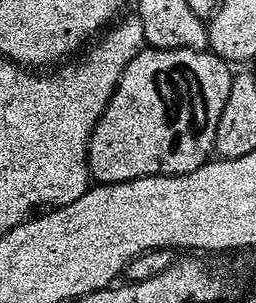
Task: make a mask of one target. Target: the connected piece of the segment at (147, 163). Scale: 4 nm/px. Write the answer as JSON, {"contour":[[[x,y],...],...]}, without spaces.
{"contour":[[[145,47],[126,66],[108,109],[102,114],[88,147],[88,170],[97,185],[125,184],[151,176],[189,176],[213,159],[222,110],[230,98],[233,69],[211,51]]]}

